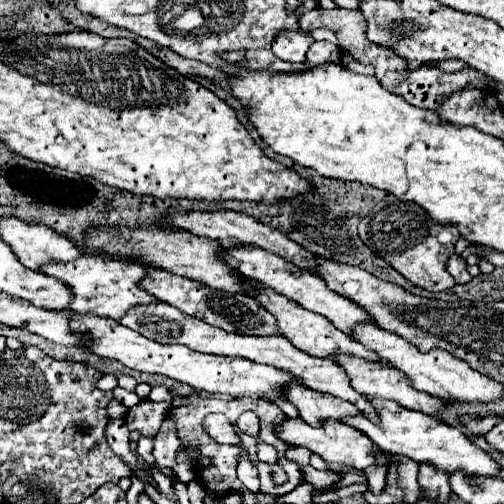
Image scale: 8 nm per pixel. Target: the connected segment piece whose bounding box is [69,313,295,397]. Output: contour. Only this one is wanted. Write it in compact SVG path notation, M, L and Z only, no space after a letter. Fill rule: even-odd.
M73 313L71 325L73 335L79 337L79 343L89 349L91 353L103 357L103 359L113 359L123 363L125 367L139 371L139 373L157 373L171 377L175 381L187 383L189 387L197 391L207 391L213 397L257 397L257 393L265 395L277 395L283 397L277 387L283 383L293 383L295 379L289 373L283 373L275 367L269 365L259 365L249 359L241 357L221 357L221 355L205 355L191 351L185 345L163 345L155 343L143 335L137 335L137 331L127 329L119 325L113 319L101 319L99 315L79 315Z

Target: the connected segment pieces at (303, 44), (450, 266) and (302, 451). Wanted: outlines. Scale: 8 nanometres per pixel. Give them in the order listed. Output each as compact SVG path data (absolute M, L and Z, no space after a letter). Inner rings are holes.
M283 31L273 41L273 53L289 63L305 63L305 53L315 39L301 31Z
M453 255L453 257L447 261L445 269L453 275L455 283L469 283L469 279L471 279L471 275L467 273L467 265L465 265L465 261L463 261L459 255Z
M290 447L285 457L289 460L295 461L301 468L309 464L311 451L305 447Z

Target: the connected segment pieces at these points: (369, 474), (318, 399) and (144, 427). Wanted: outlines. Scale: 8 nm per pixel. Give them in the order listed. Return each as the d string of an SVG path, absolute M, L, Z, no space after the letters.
M383 453L387 457L385 463L381 465L373 465L373 467L367 467L363 471L365 479L367 479L367 489L375 495L381 495L383 489L385 489L385 483L387 483L387 471L389 471L389 465L393 463L393 455L391 453Z
M297 383L289 387L289 403L295 405L299 417L313 427L317 427L323 419L341 419L345 415L357 413L357 407L353 403L341 401L333 395L321 395L319 391L309 391Z
M143 399L139 405L131 407L125 415L125 423L129 431L137 431L143 437L153 437L159 431L159 425L167 417L167 409L171 403L153 403L151 399Z

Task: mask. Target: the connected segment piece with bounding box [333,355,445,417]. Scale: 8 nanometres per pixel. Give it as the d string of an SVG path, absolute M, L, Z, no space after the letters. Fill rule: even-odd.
M335 355L333 361L337 365L341 365L345 369L345 373L349 375L351 379L351 385L357 393L365 393L365 395L377 395L377 397L383 397L383 399L389 399L389 401L395 401L399 403L401 407L407 407L407 409L413 409L413 411L421 411L425 415L435 415L439 417L441 411L445 409L441 399L429 395L429 393L423 393L423 391L417 391L409 385L409 381L405 379L405 375L401 375L401 371L395 371L393 367L389 367L387 363L373 363L369 359L361 359L361 357L351 357L351 355Z

